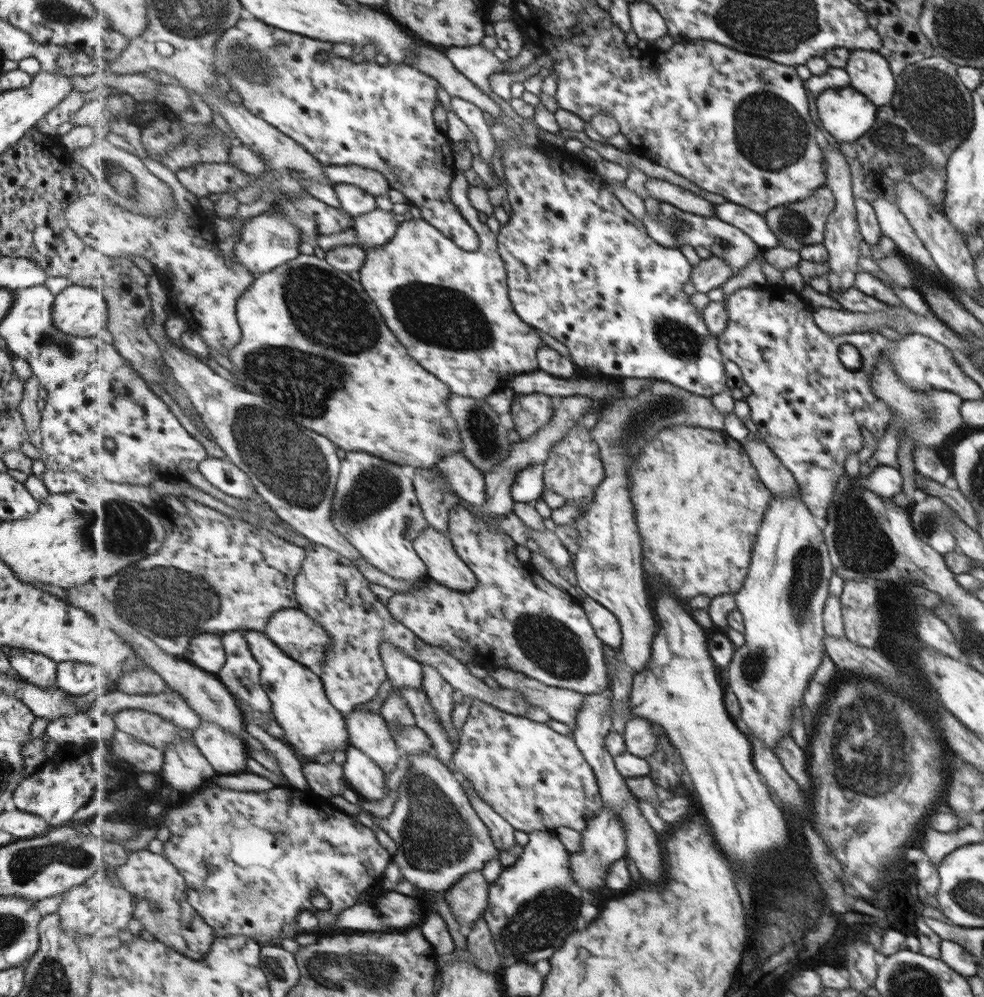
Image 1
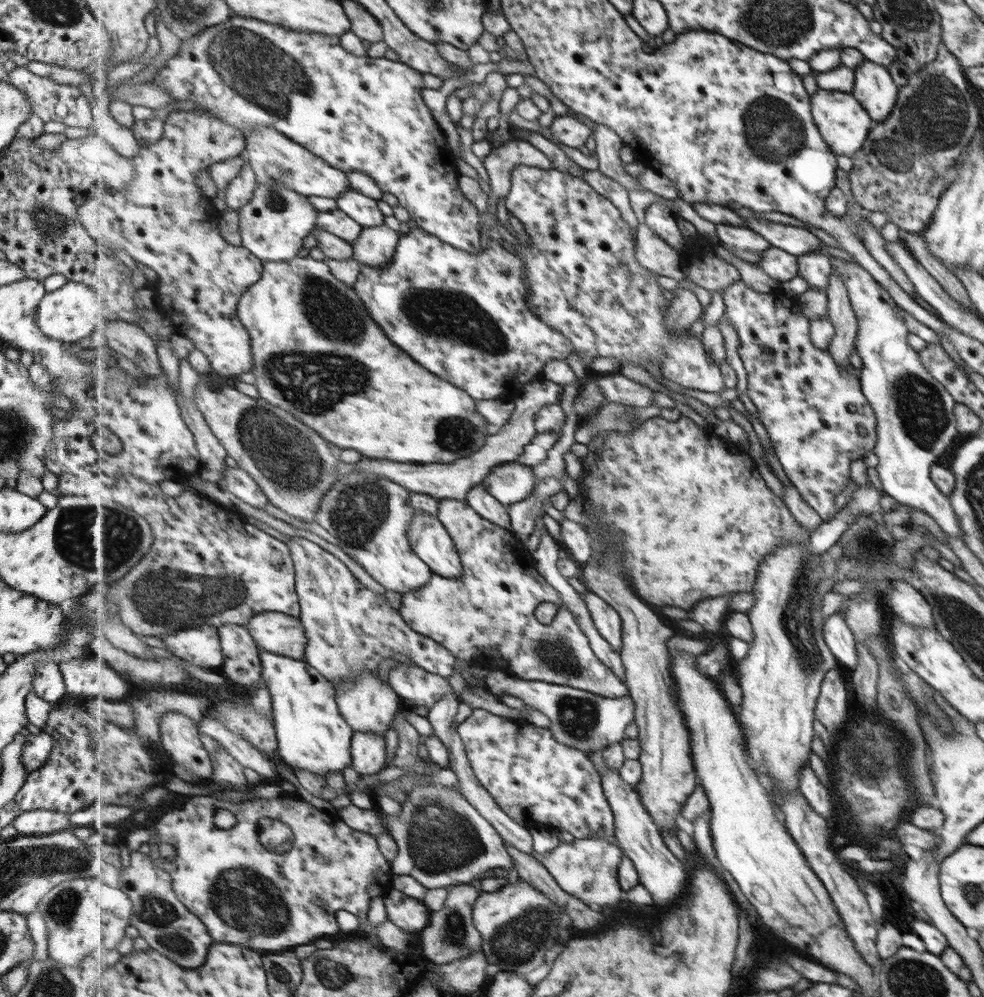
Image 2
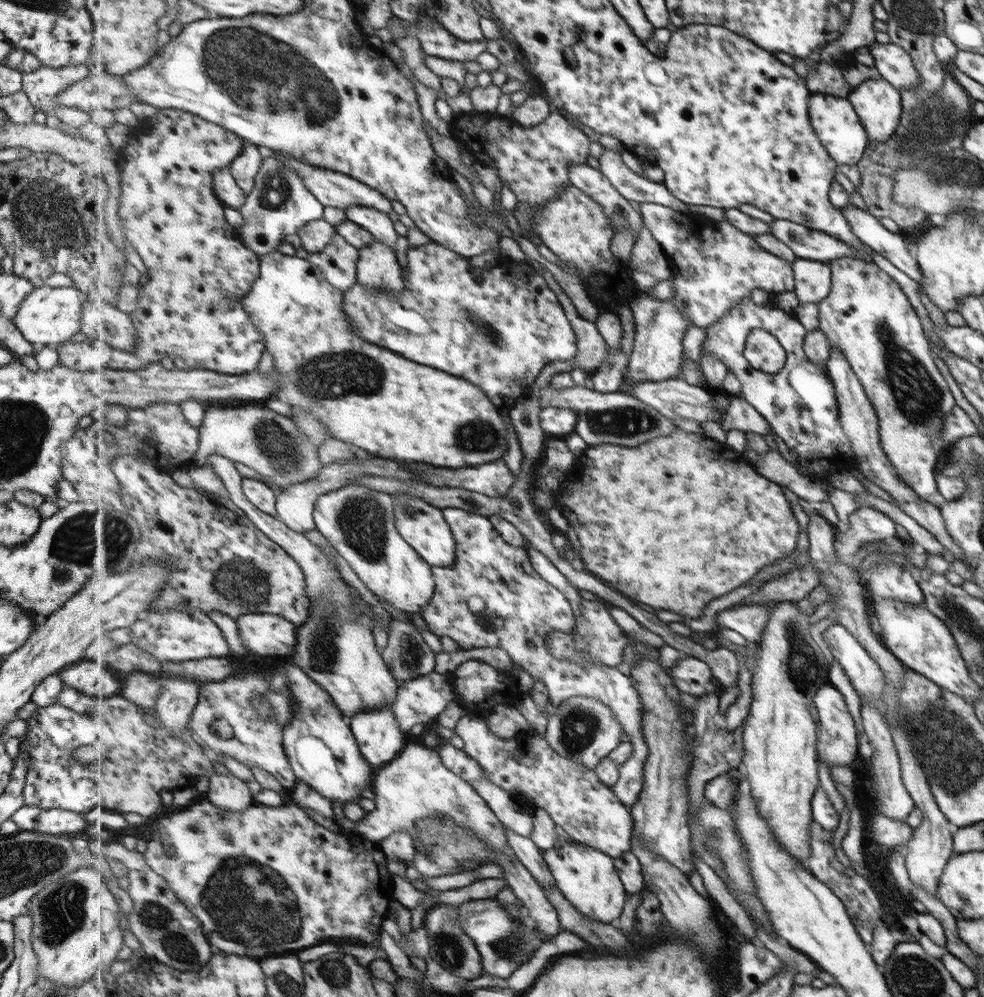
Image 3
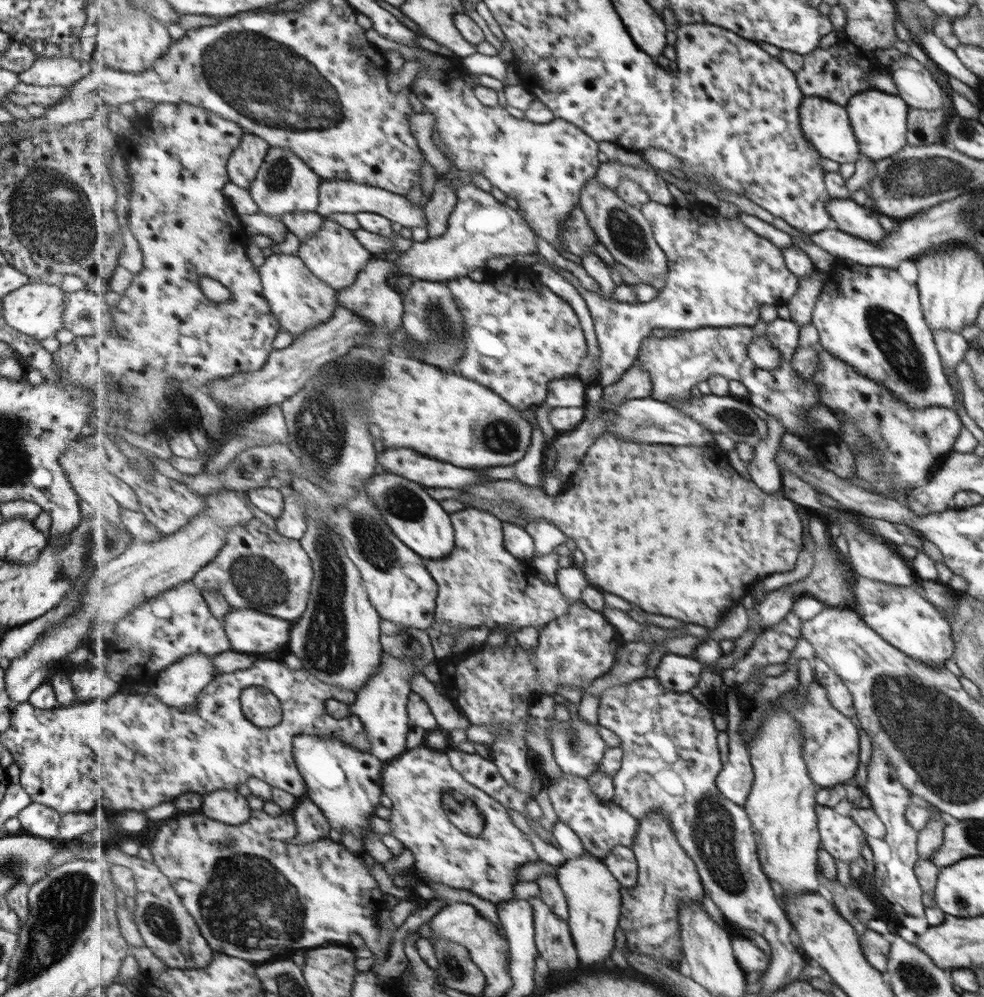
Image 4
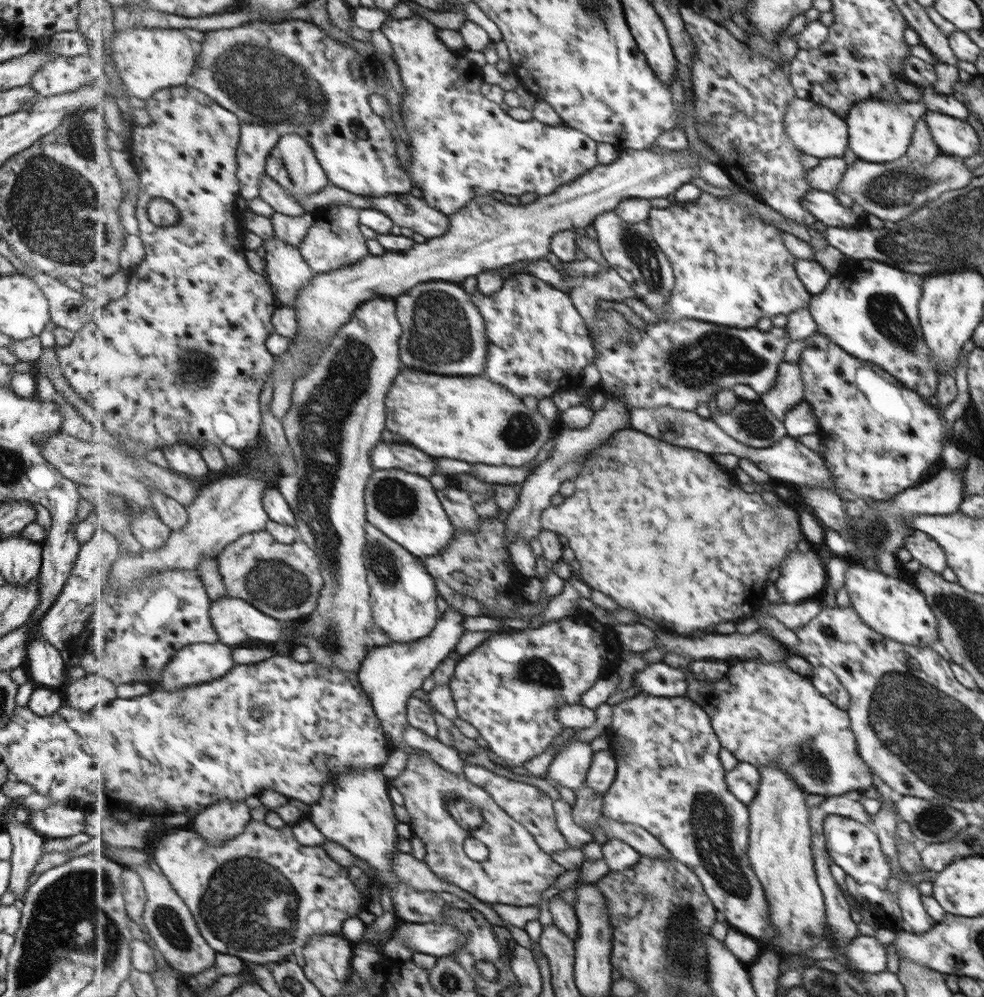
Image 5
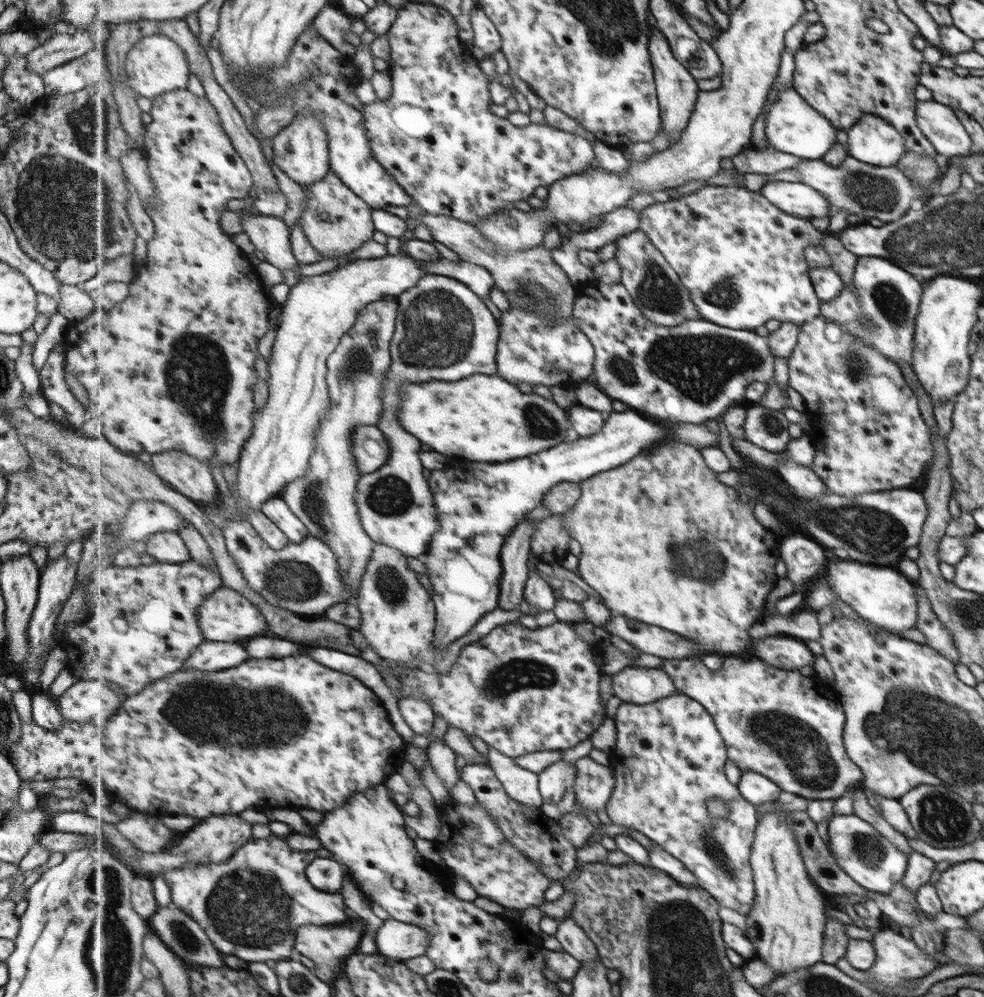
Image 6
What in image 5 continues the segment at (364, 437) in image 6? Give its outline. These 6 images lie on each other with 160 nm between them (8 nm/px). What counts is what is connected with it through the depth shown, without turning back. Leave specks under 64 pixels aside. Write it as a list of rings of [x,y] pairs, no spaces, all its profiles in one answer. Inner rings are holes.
[[[382,440],[372,450],[372,462],[379,471],[403,469],[427,478],[431,474],[439,473],[433,458],[429,454],[425,454],[419,448],[413,448],[407,444],[395,444],[392,441]]]

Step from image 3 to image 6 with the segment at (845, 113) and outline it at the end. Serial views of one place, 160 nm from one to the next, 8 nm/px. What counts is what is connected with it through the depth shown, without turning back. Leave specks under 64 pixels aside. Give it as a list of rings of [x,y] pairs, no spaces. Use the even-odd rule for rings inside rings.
[[[791,86],[777,93],[777,98],[765,113],[763,130],[764,137],[776,151],[791,154],[797,159],[816,160],[823,158],[836,141],[835,133],[838,128],[824,115],[819,114]]]

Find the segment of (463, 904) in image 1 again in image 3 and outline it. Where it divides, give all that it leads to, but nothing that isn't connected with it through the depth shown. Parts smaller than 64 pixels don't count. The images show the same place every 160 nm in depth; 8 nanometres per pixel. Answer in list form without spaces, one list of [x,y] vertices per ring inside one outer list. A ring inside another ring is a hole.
[[[438,905],[426,917],[423,926],[427,927],[430,938],[430,956],[444,969],[455,976],[475,980],[483,976],[481,953],[473,939],[463,930],[459,922],[459,906]]]

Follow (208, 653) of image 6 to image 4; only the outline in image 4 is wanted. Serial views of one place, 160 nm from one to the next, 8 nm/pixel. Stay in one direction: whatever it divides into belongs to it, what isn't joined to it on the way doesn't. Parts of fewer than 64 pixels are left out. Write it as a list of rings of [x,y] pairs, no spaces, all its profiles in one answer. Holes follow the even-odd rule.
[[[190,654],[161,671],[151,692],[175,708],[190,709],[197,704],[203,689],[219,675],[214,656]]]

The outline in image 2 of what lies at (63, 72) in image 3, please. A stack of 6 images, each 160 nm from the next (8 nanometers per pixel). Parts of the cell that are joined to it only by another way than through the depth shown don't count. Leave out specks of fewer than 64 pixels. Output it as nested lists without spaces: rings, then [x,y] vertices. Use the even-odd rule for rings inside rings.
[[[15,67],[8,73],[8,82],[11,86],[18,88],[29,100],[30,110],[35,113],[42,122],[62,122],[65,126],[77,126],[88,128],[92,124],[89,100],[84,91],[73,85],[58,85],[51,79],[46,79],[31,74],[25,67]]]

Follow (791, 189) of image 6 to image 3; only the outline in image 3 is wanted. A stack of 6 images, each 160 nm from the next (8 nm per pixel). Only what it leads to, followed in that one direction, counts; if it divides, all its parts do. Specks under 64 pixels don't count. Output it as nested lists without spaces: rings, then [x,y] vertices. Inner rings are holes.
[[[845,205],[841,213],[849,222],[850,231],[865,246],[868,246],[870,251],[877,252],[886,258],[895,268],[904,272],[918,284],[921,280],[921,272],[912,248],[901,234],[887,231],[876,217],[865,209],[857,208],[854,205]]]

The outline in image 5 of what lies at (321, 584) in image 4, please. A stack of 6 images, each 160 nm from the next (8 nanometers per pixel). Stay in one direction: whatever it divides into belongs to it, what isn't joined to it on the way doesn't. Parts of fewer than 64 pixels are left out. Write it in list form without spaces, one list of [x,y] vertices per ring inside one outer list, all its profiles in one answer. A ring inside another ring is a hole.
[[[378,296],[364,302],[354,317],[339,329],[328,346],[327,354],[319,359],[319,364],[307,376],[294,382],[293,406],[282,420],[297,468],[294,473],[281,478],[277,488],[295,513],[299,539],[318,552],[324,578],[318,608],[305,617],[307,622],[301,624],[299,638],[301,644],[309,646],[313,652],[316,664],[347,672],[359,672],[367,653],[377,645],[368,632],[375,624],[367,558],[364,555],[368,544],[366,491],[371,475],[377,470],[372,462],[372,450],[382,441],[386,429],[387,393],[403,366],[399,346],[402,334],[403,325],[398,319],[396,298]]]

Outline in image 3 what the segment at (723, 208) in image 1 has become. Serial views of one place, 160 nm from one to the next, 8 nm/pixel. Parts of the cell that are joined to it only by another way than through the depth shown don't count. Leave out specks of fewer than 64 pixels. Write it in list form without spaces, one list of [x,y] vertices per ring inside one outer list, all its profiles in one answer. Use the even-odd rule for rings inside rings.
[[[774,219],[768,227],[770,233],[779,239],[779,242],[788,246],[797,258],[823,263],[834,258],[854,258],[854,252],[844,242],[833,238],[830,234],[779,219]]]

